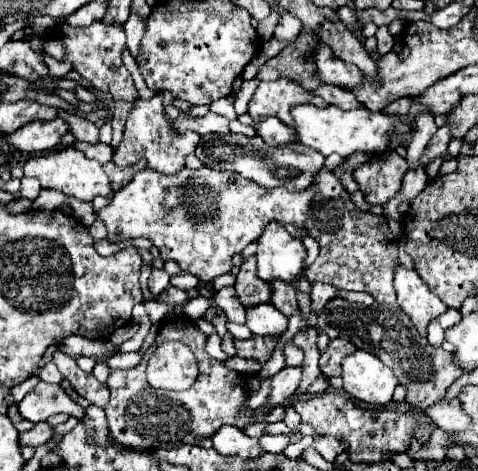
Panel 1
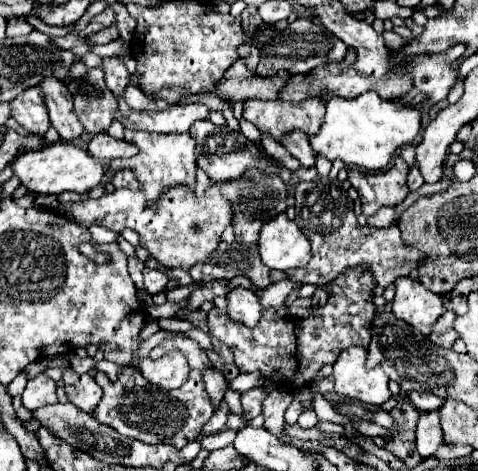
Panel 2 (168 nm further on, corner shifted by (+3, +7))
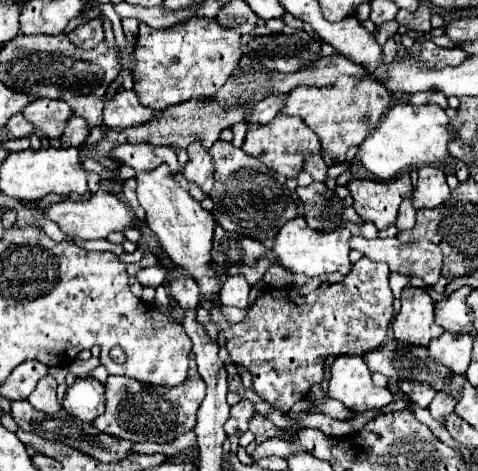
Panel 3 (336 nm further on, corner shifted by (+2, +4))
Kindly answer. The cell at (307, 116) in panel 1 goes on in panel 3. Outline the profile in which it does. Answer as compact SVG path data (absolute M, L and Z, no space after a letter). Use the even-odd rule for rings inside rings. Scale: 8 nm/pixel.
M398 103L390 107L390 111L382 117L380 125L370 129L370 135L358 147L356 161L362 163L376 179L382 181L390 181L398 173L412 169L416 165L430 165L430 163L448 165L450 159L448 143L452 139L448 125L450 119L438 105Z

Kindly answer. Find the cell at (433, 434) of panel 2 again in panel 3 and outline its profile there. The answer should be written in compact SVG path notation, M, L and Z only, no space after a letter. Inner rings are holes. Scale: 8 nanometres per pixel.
M440 391L440 393L436 393L436 397L432 399L428 409L430 409L432 417L442 423L442 419L454 411L454 403L458 403L454 399L454 395L442 395L442 391Z

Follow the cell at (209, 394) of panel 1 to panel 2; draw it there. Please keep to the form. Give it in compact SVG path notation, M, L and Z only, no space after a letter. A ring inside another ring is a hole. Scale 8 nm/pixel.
M175 336L171 340L167 338L153 352L169 352L171 348L183 350L191 366L189 380L181 388L159 390L147 384L147 380L141 376L141 372L137 372L137 368L121 368L115 380L111 380L105 372L97 372L95 380L103 388L103 398L95 408L93 416L101 424L115 428L125 438L135 438L149 444L169 444L175 448L183 448L187 442L197 440L203 426L213 414L213 402L209 400L203 382L203 372L211 368L211 360L207 358L205 350L201 350L199 344L189 336Z

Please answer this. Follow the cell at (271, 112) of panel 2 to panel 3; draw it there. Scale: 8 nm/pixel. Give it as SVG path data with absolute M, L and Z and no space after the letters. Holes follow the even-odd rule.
M276 115L276 119L272 119L266 125L250 125L242 149L248 155L254 155L256 159L260 159L272 171L282 173L288 179L296 179L298 173L304 169L306 157L310 153L320 153L320 141L314 135L314 131L300 117Z

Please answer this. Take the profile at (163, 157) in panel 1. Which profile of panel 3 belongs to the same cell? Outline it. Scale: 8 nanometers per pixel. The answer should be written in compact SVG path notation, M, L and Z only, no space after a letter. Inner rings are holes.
M166 165L150 171L138 173L138 201L146 209L146 223L158 235L162 249L170 255L170 259L182 267L196 283L202 287L202 303L214 301L220 293L220 275L212 269L212 235L214 235L214 215L204 211L198 201L194 201L188 191L184 191L176 181L174 173Z

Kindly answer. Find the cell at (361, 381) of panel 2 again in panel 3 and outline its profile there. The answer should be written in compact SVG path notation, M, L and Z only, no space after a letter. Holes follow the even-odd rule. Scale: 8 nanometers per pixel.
M344 355L332 363L328 397L338 399L344 407L362 413L386 407L394 395L386 387L376 387L362 357Z

